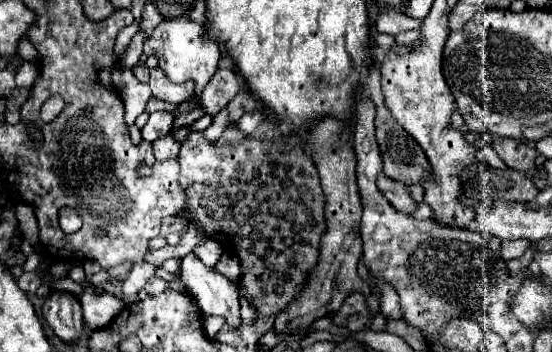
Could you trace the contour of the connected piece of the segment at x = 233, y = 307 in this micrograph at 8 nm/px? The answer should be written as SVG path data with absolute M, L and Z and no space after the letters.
M191 253L183 257L181 267L181 279L189 295L195 295L203 315L223 317L231 329L237 329L241 325L237 285L221 275L215 275L211 267L199 263L199 259Z

